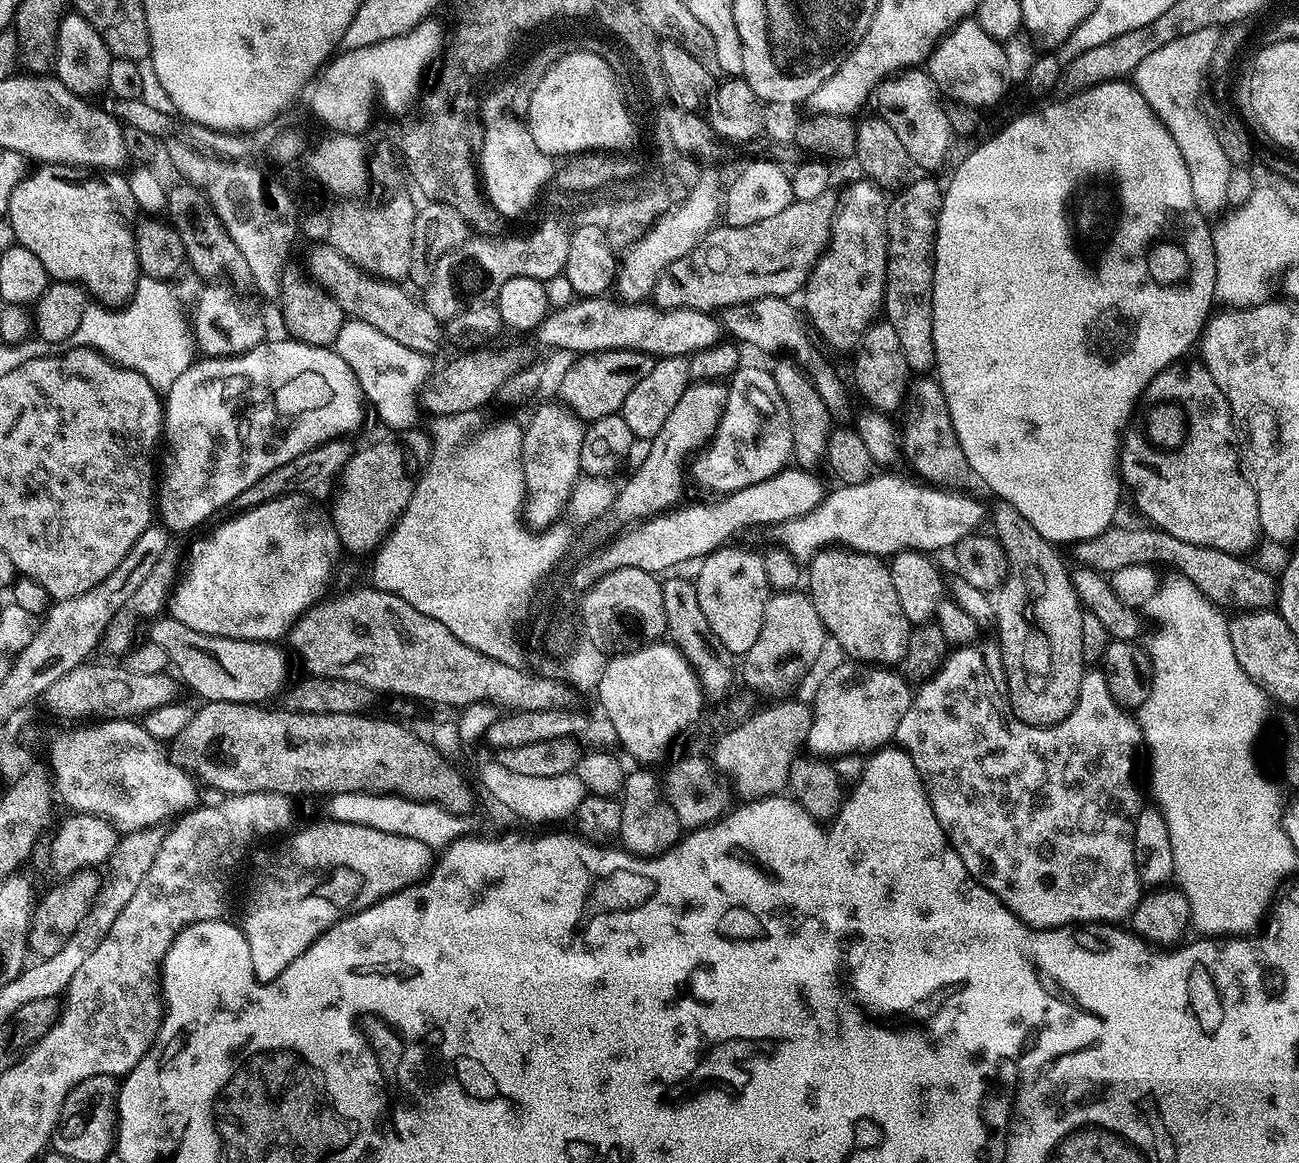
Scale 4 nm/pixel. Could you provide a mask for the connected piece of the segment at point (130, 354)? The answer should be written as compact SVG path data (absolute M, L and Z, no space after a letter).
M141 275L127 304L109 310L99 302L89 303L71 343L93 348L121 368L142 374L158 390L174 386L181 371L197 359L198 348L193 333L187 327L180 328L180 296L172 284L175 283Z

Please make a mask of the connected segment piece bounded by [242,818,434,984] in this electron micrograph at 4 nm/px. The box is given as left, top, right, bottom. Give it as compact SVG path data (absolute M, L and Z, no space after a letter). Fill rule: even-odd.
M331 818L323 819L317 824L298 829L289 838L288 844L282 845L269 860L262 861L256 868L242 927L246 942L250 942L250 962L260 984L277 980L282 970L286 970L286 966L298 958L298 954L305 952L327 928L339 920L374 906L398 890L417 884L432 870L434 849L426 846L426 842L418 842L418 838L386 834L361 824L340 824Z

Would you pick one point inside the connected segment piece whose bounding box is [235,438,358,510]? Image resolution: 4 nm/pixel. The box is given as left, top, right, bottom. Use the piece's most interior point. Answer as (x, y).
(314, 470)

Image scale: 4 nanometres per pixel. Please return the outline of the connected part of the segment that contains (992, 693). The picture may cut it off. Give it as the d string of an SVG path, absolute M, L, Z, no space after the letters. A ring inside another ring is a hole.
M999 643L961 644L947 653L944 663L931 677L925 679L915 689L910 710L906 710L902 722L898 722L895 743L914 762L914 770L918 770L920 781L928 793L928 801L934 810L934 818L942 826L952 849L962 858L966 870L990 894L994 894L1024 924L1031 928L1066 928L1086 924L1106 924L1106 872L1110 872L1110 836L1098 836L1098 832L1112 828L1112 818L1108 818L1108 808L1116 808L1116 802L1132 802L1132 796L1142 796L1136 785L1136 751L1141 751L1142 737L1137 717L1129 709L1123 708L1110 694L1110 686L1106 686L1103 671L1085 671L1082 686L1078 694L1078 702L1074 710L1062 722L1053 728L1032 728L1023 724L1014 714L1012 703L1008 701L1008 679L1004 677L1004 663L1000 657ZM1104 816L1108 824L1104 824Z

